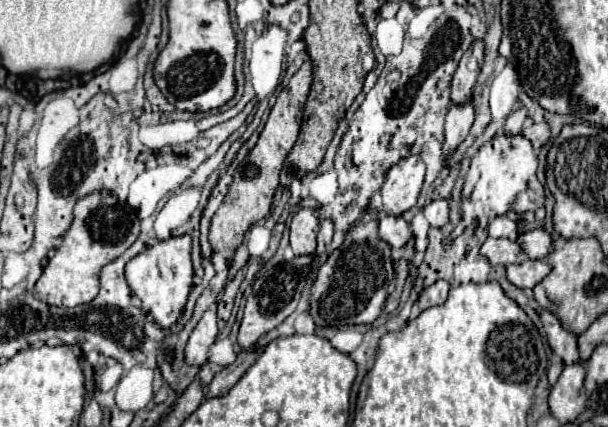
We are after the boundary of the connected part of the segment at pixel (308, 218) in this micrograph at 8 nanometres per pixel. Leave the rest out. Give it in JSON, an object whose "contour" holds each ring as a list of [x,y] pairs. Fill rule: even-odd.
{"contour":[[[300,208],[292,216],[290,224],[290,246],[296,256],[312,254],[316,250],[316,234],[318,234],[320,220],[314,210]]]}

